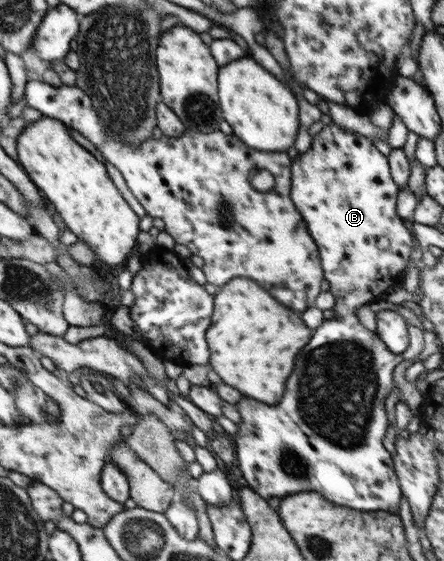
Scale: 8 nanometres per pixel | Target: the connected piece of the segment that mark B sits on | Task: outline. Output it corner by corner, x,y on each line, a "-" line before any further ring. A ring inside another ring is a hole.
331,123
321,129
312,137
312,144
305,153
298,153
296,158
292,160
291,164
291,187
290,198
293,200
294,206
300,211
304,217
304,222
307,224
307,231
315,240
320,255
320,262
324,273
324,278
330,283
329,291
335,296
336,304
334,311
335,318
325,319
321,327
315,329
315,335
309,341
309,349
301,349
301,353
297,355
297,363
293,369
293,375
287,381
287,391
281,399
279,405
266,405
252,399
244,397
237,403
237,412
241,414
241,421
238,423
238,431
230,440
234,444
236,461
239,469
243,473
243,479
247,481
247,485
255,490
261,497
271,499
272,497
285,497
290,493
299,493
300,491
315,491
326,497
331,503
335,505
345,505
357,511
379,511
383,510
389,513
398,515
400,513
400,501
402,500
402,491
400,490
399,481
394,471
394,463
392,455
383,446
383,439
385,439
385,432
387,431
387,411
385,410
385,402
387,396
391,393
393,383
395,380
395,373
397,372
397,365
403,362
401,355
391,353
384,343
378,337
377,333
365,328
358,320
356,311
362,305
370,304
393,287
398,286
399,274
406,269
410,261
411,252
413,250
413,237
409,229
405,227
404,219
396,212
396,201
398,198
399,186
393,181
390,174
390,167
388,164
388,157
381,154
371,140
367,137
347,133
341,129
337,124
-
323,365
329,373
329,383
331,387
323,387

